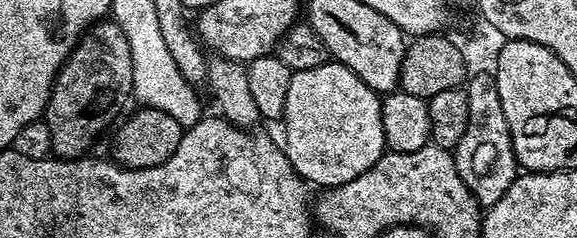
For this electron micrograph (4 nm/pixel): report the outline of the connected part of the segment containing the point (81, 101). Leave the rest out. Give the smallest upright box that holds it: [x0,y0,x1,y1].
[43,19,133,159]

